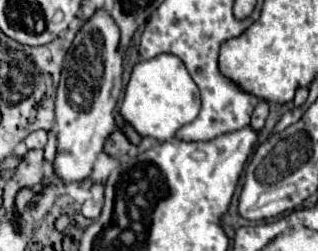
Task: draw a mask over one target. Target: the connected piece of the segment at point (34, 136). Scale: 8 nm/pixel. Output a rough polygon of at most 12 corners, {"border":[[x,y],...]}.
{"border":[[47,131],[29,133],[23,143],[27,149],[43,149],[47,143]]}

